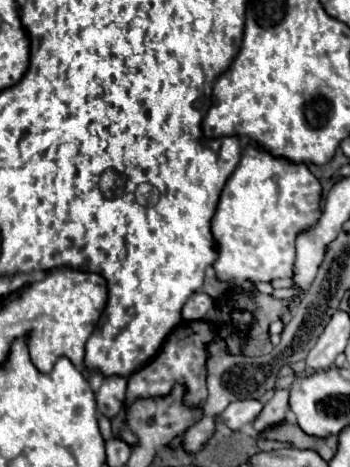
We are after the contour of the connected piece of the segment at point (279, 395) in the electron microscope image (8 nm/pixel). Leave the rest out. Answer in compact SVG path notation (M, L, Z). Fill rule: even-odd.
M283 389L283 391L277 391L273 395L273 399L269 399L263 407L263 411L259 413L259 417L255 419L255 429L257 431L263 431L263 429L269 429L271 425L277 425L285 419L285 411L289 409L289 393Z

